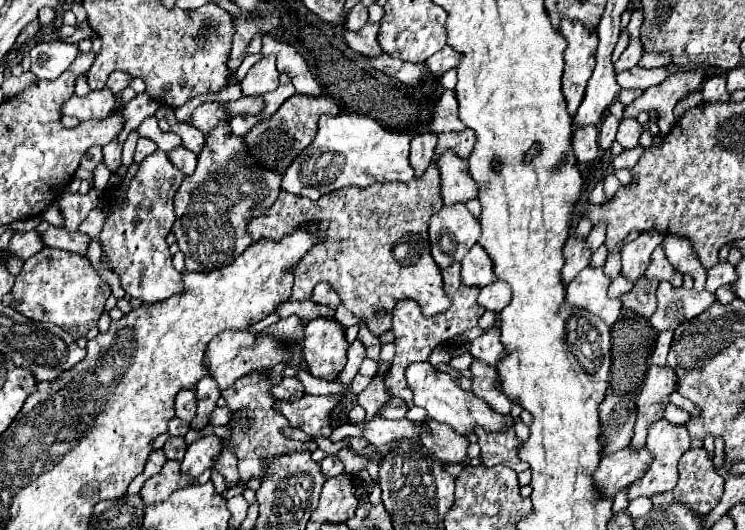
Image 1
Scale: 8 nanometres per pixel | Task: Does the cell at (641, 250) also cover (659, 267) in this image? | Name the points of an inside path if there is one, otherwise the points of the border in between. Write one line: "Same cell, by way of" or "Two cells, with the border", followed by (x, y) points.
Two cells, with the border (644, 276), (647, 267), (649, 267), (649, 263), (651, 263), (651, 253), (653, 253), (653, 251), (660, 244), (662, 244)

